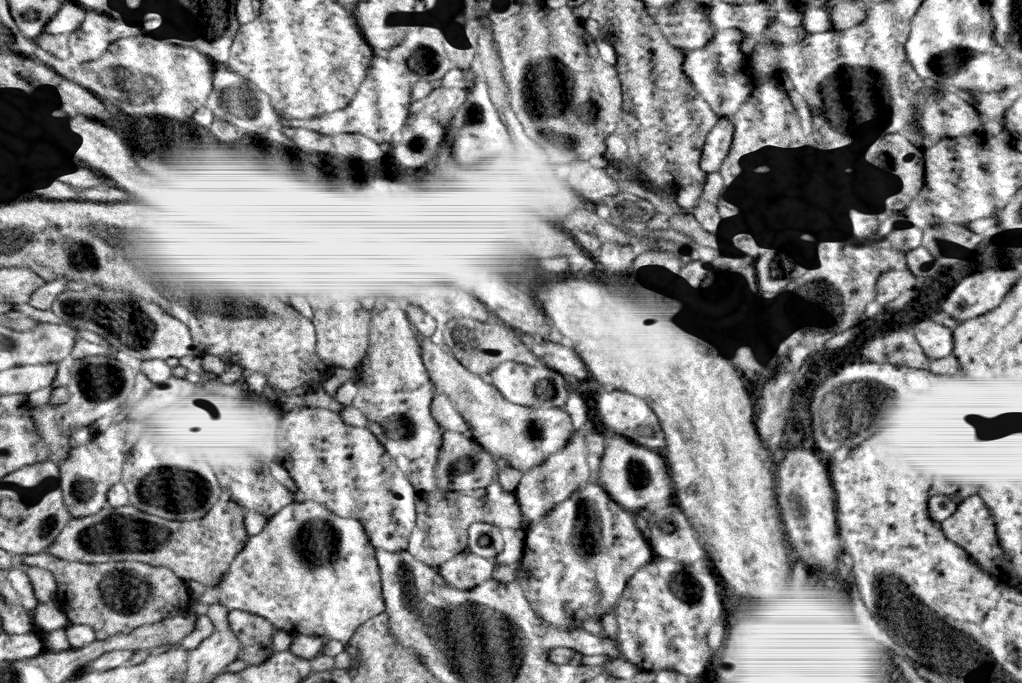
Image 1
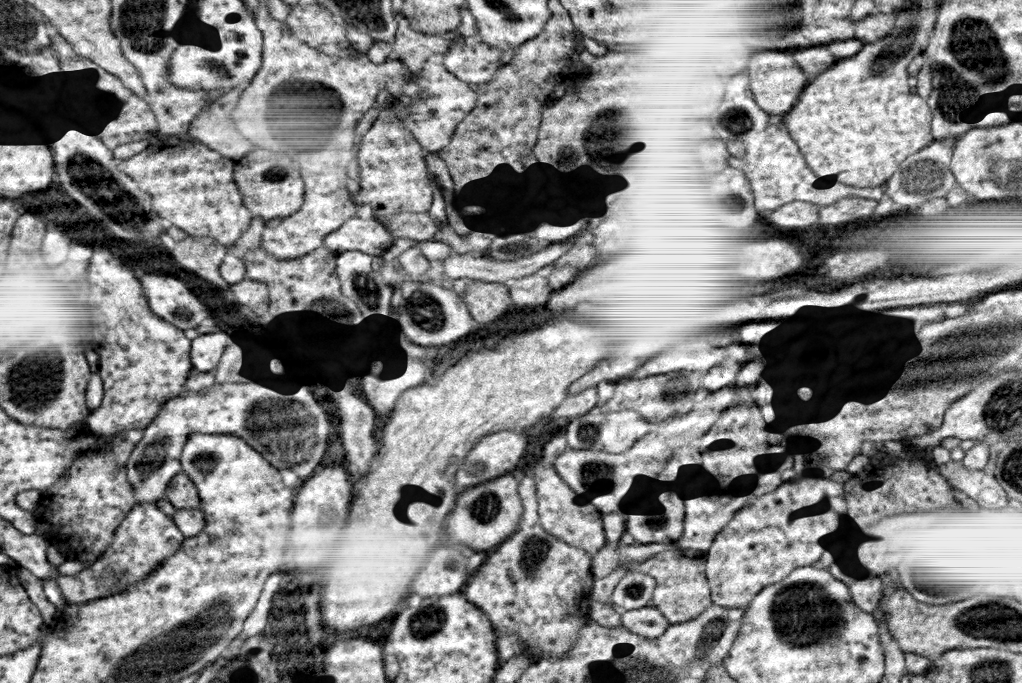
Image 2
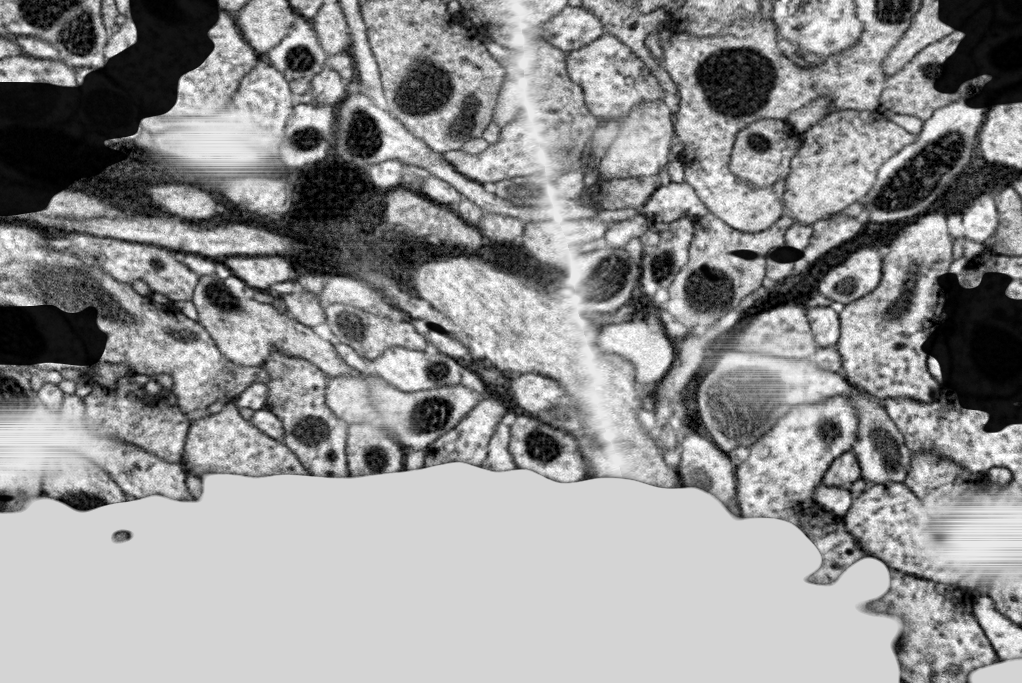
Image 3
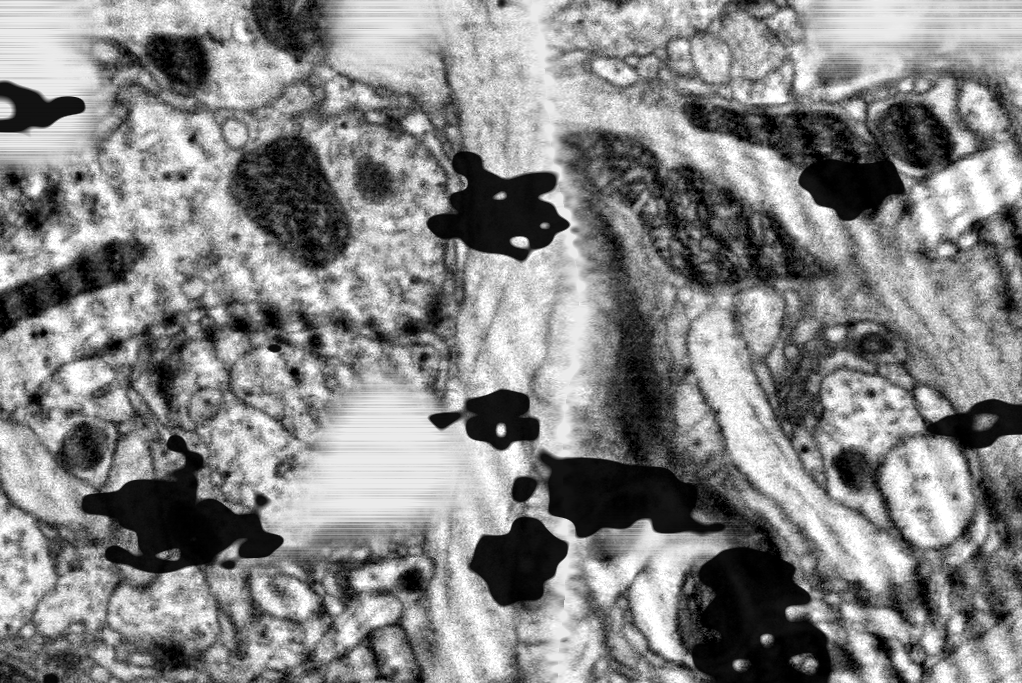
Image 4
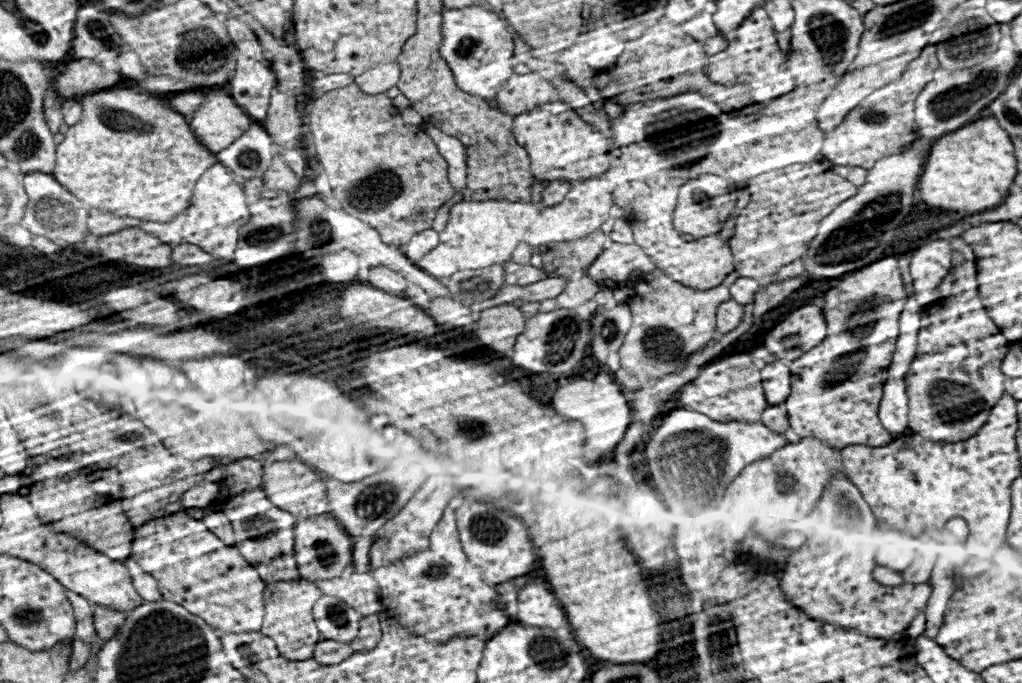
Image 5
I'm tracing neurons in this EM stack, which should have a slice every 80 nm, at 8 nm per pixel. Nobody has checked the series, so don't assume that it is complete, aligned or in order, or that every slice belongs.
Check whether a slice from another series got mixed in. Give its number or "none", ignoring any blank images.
4

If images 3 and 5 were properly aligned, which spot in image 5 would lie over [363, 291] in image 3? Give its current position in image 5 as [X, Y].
[317, 391]

